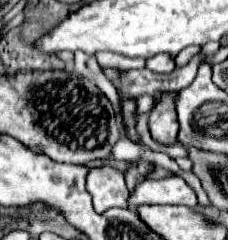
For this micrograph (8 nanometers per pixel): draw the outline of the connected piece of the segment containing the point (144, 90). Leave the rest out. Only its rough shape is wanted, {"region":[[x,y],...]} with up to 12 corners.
{"region":[[197,55],[181,69],[119,71],[101,67],[127,97],[179,91],[197,73]]}

